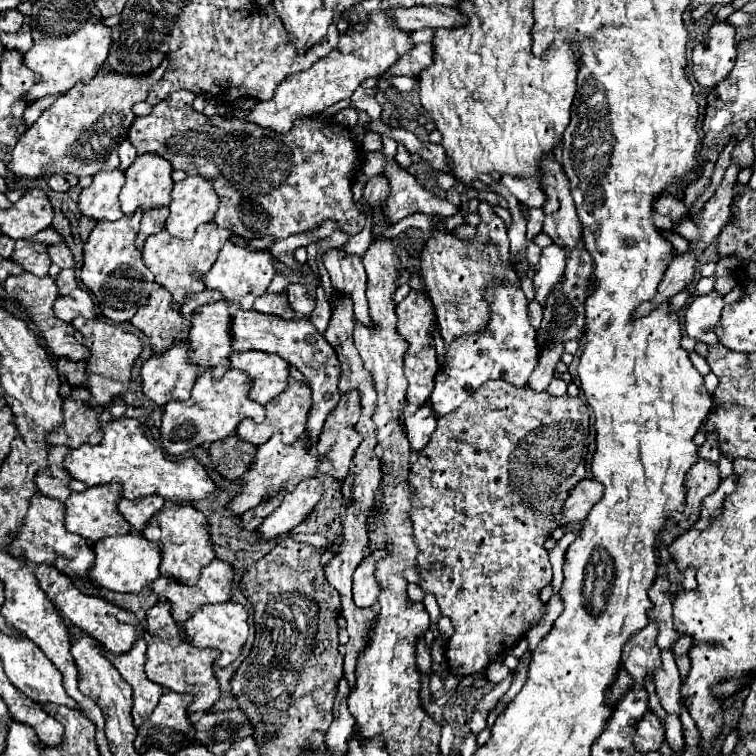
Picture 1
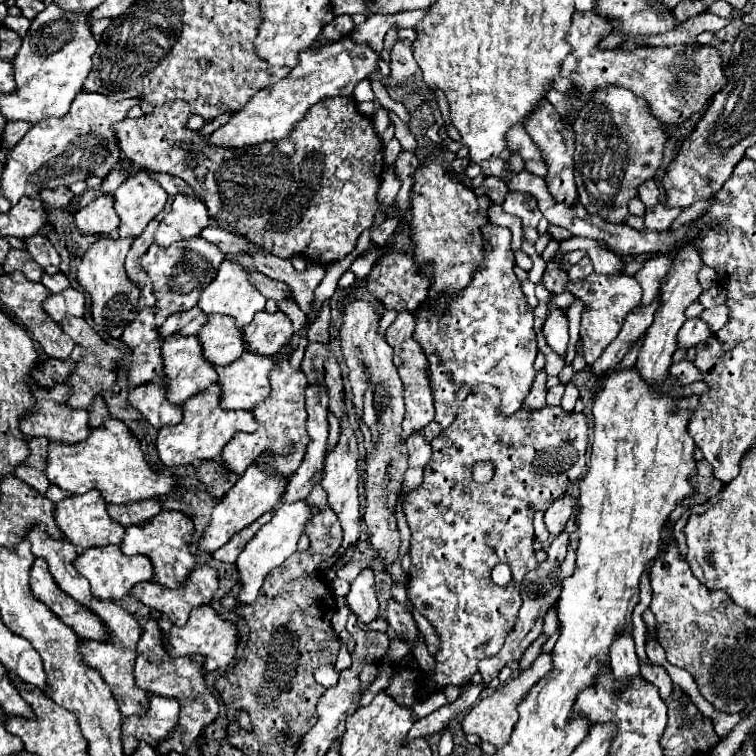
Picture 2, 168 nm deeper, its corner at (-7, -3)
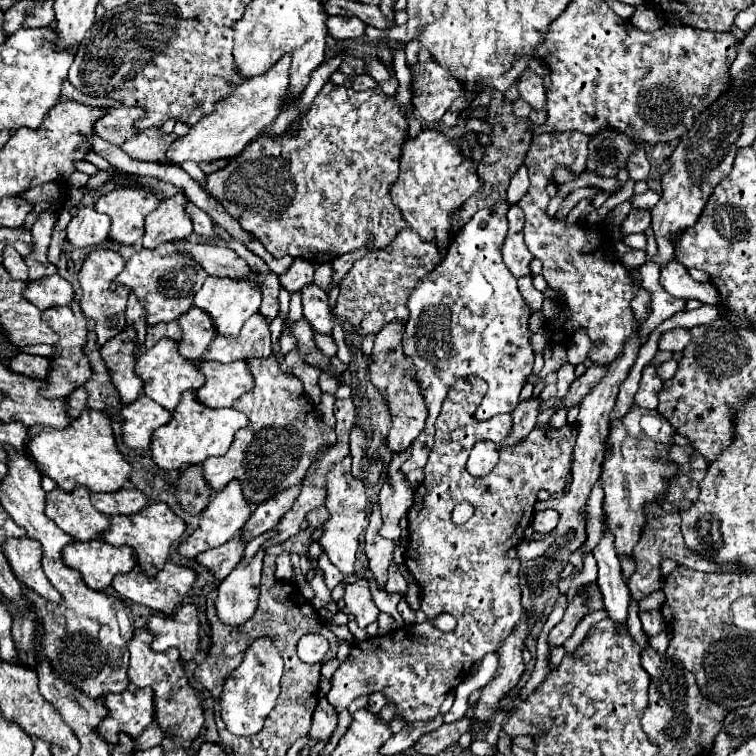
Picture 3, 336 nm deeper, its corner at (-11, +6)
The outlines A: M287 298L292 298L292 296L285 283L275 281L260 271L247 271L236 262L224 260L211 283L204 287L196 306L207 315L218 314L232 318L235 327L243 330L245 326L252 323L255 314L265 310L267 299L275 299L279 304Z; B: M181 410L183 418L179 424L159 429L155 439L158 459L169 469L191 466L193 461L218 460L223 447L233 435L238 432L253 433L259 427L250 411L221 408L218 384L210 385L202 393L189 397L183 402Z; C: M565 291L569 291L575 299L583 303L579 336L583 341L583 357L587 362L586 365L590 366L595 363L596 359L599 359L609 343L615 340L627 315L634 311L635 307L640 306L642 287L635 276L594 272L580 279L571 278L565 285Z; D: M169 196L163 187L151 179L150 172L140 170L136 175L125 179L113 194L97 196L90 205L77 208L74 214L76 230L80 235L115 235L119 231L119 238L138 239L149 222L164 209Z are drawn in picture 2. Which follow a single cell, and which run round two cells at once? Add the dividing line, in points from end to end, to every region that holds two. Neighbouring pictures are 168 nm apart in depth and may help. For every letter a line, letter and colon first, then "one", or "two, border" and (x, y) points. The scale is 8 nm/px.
A: two, border (248, 271), (248, 280), (266, 299)
B: one
C: one
D: two, border (112, 194), (111, 205), (119, 219), (118, 229)

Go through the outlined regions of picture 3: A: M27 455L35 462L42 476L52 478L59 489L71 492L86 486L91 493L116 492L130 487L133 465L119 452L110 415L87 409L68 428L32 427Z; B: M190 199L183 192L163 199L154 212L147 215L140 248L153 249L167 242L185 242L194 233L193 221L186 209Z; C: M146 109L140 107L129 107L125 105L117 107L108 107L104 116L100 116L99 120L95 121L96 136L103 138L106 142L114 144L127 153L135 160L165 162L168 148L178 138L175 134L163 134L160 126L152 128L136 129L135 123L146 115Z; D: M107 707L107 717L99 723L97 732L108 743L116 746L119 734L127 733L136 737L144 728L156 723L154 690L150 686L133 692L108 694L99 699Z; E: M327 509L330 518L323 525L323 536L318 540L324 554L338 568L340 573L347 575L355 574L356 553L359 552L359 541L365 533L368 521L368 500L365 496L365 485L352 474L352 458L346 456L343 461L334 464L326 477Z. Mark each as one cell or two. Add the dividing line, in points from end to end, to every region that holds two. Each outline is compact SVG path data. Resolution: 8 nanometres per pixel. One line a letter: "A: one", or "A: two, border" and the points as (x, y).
A: one
B: one
C: one
D: one
E: one

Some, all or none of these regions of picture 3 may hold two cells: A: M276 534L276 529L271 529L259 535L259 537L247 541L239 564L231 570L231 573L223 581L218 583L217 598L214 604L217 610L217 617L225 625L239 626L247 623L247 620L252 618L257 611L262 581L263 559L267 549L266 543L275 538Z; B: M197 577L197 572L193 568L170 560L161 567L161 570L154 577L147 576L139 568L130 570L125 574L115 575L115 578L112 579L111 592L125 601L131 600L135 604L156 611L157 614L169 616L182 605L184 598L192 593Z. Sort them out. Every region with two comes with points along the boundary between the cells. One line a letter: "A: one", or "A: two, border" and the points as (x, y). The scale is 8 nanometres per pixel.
A: one
B: one

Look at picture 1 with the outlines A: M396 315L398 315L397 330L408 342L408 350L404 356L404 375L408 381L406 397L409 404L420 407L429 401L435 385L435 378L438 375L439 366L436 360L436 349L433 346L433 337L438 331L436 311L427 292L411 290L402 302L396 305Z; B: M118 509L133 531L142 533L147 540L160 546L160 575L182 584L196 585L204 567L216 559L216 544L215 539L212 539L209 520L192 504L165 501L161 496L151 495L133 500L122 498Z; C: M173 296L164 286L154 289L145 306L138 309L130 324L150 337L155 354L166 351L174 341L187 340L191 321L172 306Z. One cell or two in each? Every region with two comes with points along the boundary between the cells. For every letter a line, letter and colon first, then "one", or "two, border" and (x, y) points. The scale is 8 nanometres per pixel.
A: one
B: two, border (165, 501), (149, 520), (142, 532)
C: one

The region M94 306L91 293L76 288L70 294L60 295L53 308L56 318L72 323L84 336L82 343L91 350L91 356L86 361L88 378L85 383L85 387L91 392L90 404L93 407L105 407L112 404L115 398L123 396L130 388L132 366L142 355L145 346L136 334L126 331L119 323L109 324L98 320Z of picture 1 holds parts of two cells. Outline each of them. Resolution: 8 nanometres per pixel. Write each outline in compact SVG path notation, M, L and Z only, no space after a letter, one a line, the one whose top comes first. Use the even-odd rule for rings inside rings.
M76 288L70 294L60 295L53 306L56 318L64 322L74 321L83 317L88 320L97 320L94 309L95 302L92 301L91 293L82 288Z
M83 317L76 318L71 323L84 336L82 343L91 350L91 356L86 361L88 378L85 383L85 387L91 392L90 404L93 407L112 404L115 398L123 396L130 388L132 366L142 355L144 344L136 334L126 331L119 323L109 324L102 320L88 320Z

